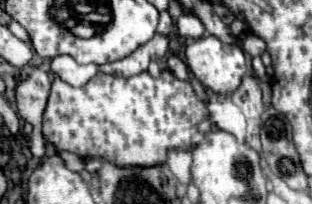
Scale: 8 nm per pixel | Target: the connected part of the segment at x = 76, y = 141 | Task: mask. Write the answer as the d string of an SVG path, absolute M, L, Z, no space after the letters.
M162 70L160 78L152 78L148 72L124 78L98 72L88 84L74 88L62 82L58 76L52 82L48 104L42 118L42 134L58 150L70 150L82 160L102 158L118 166L154 166L166 162L166 150L182 148L190 150L200 134L198 124L208 120L204 102L194 94L188 82L178 80L172 72Z

